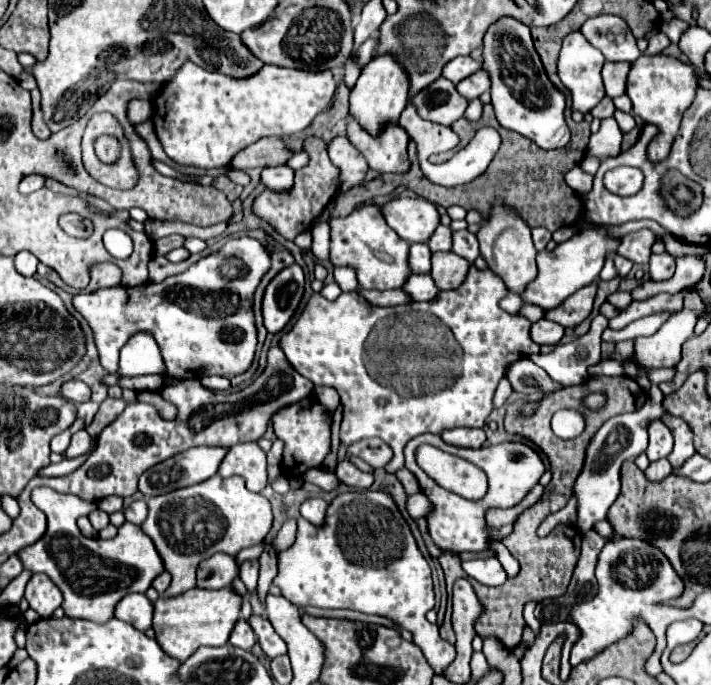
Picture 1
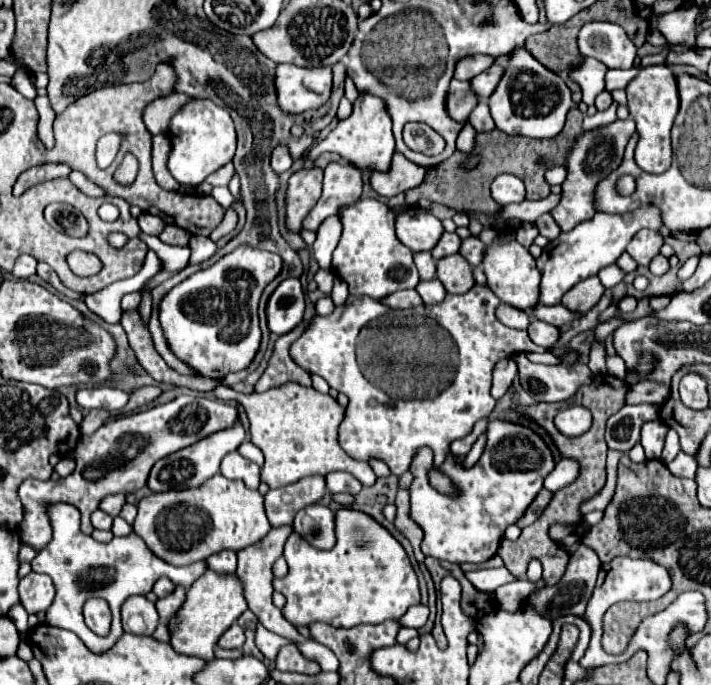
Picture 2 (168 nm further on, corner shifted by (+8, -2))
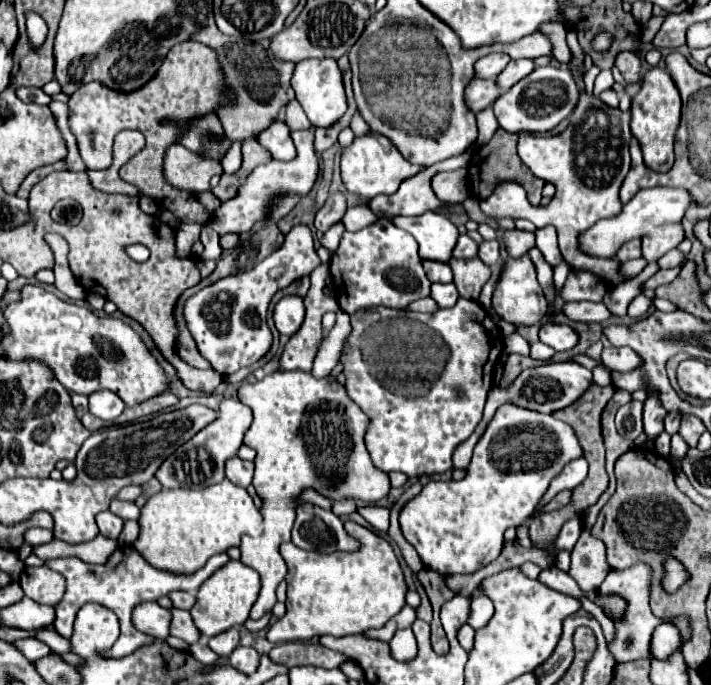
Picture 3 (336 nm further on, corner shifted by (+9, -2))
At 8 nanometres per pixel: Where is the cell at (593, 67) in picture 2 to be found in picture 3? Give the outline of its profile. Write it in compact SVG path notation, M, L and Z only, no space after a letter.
M602 70L598 76L596 76L596 82L594 82L594 94L598 96L600 92L612 88L614 84L614 78L612 78L612 70Z

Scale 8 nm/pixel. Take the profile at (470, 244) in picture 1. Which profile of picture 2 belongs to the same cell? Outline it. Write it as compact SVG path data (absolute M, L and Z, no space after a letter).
M471 236L471 238L463 240L459 254L461 254L465 260L469 260L469 262L471 262L471 266L479 266L479 264L483 262L485 248L487 248L487 246L485 246L479 238L473 238L473 236Z

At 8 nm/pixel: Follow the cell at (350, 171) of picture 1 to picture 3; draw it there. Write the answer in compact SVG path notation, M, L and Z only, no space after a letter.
M330 192L330 196L326 198L324 206L316 212L316 218L314 218L314 226L318 232L324 232L328 230L332 224L340 222L344 212L346 212L348 204L346 204L346 196L342 192Z

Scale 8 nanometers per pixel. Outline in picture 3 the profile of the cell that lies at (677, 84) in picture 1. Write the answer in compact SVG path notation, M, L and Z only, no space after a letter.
M650 68L644 76L644 82L640 86L640 92L632 98L632 136L638 138L644 164L654 172L668 172L674 164L674 134L680 124L680 94L670 78L670 74L662 68Z

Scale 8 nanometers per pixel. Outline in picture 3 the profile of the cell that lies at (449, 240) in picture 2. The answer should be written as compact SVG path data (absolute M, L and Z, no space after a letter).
M460 236L452 250L452 256L454 258L474 258L476 252L478 252L478 244L468 236Z

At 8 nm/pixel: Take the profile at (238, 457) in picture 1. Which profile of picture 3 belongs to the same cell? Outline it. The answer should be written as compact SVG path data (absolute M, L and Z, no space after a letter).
M238 456L228 458L226 478L230 482L234 482L236 486L242 486L242 488L248 488L252 484L252 476L254 476L254 462L244 462Z

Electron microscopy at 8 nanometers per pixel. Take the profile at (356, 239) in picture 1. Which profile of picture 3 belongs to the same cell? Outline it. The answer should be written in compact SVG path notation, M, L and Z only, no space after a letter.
M380 218L378 222L356 230L344 232L338 250L330 258L330 274L340 308L348 314L376 306L406 308L410 302L428 296L430 280L420 264L416 240L396 228L392 220Z

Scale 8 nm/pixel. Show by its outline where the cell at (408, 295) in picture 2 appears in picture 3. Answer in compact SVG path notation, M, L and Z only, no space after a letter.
M420 298L420 300L412 302L412 306L408 306L408 310L414 310L414 312L436 312L438 304L432 298Z

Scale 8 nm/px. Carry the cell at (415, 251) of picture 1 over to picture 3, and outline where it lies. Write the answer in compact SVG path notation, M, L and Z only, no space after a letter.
M422 260L422 266L424 266L430 282L452 282L452 270L446 262Z

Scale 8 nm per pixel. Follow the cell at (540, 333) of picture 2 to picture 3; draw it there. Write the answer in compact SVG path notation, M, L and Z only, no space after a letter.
M544 324L538 332L540 342L548 344L554 350L570 350L578 342L578 334L568 324Z

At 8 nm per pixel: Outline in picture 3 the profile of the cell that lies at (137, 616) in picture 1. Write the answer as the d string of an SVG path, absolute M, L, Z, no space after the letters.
M142 602L132 612L132 624L144 634L150 634L154 638L166 638L170 634L170 610L158 606L156 602Z

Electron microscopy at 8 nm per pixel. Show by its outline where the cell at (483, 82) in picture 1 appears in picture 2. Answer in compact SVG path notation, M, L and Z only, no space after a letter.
M493 64L489 70L485 70L485 74L479 74L477 78L473 78L473 90L477 90L477 94L481 94L481 98L489 98L493 94L493 90L497 88L501 76L503 76L505 68L499 64Z

